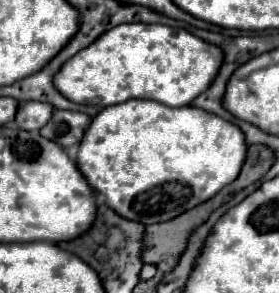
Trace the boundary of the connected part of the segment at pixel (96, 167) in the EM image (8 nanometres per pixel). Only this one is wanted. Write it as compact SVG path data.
M131 99L97 113L79 145L77 165L111 209L151 225L197 207L235 181L245 153L243 131L219 115L191 105L165 107L151 99Z

